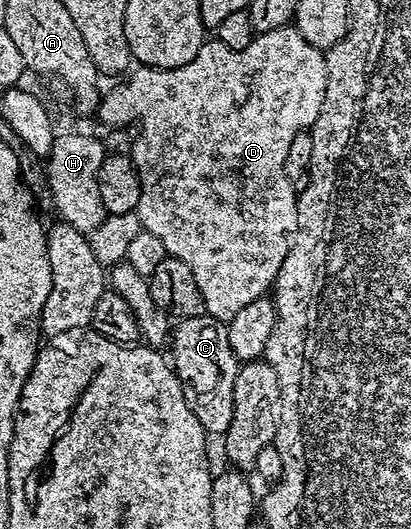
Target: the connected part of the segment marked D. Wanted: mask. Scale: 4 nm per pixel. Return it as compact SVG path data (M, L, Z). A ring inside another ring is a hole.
M294 26L260 32L245 50L229 50L218 38L208 39L197 50L197 58L193 62L185 62L185 66L176 68L148 68L139 66L126 77L124 84L102 93L97 109L97 117L108 129L130 129L131 124L139 127L131 141L130 158L139 170L141 182L141 198L138 214L142 231L161 238L169 256L185 262L189 270L193 270L193 279L201 289L205 298L205 313L208 316L229 322L244 308L257 298L268 295L272 291L277 274L287 257L287 251L295 239L297 226L297 190L285 178L285 158L289 158L289 145L297 134L308 131L317 122L317 114L321 114L321 106L325 102L327 89L327 58L324 49L315 48Z

